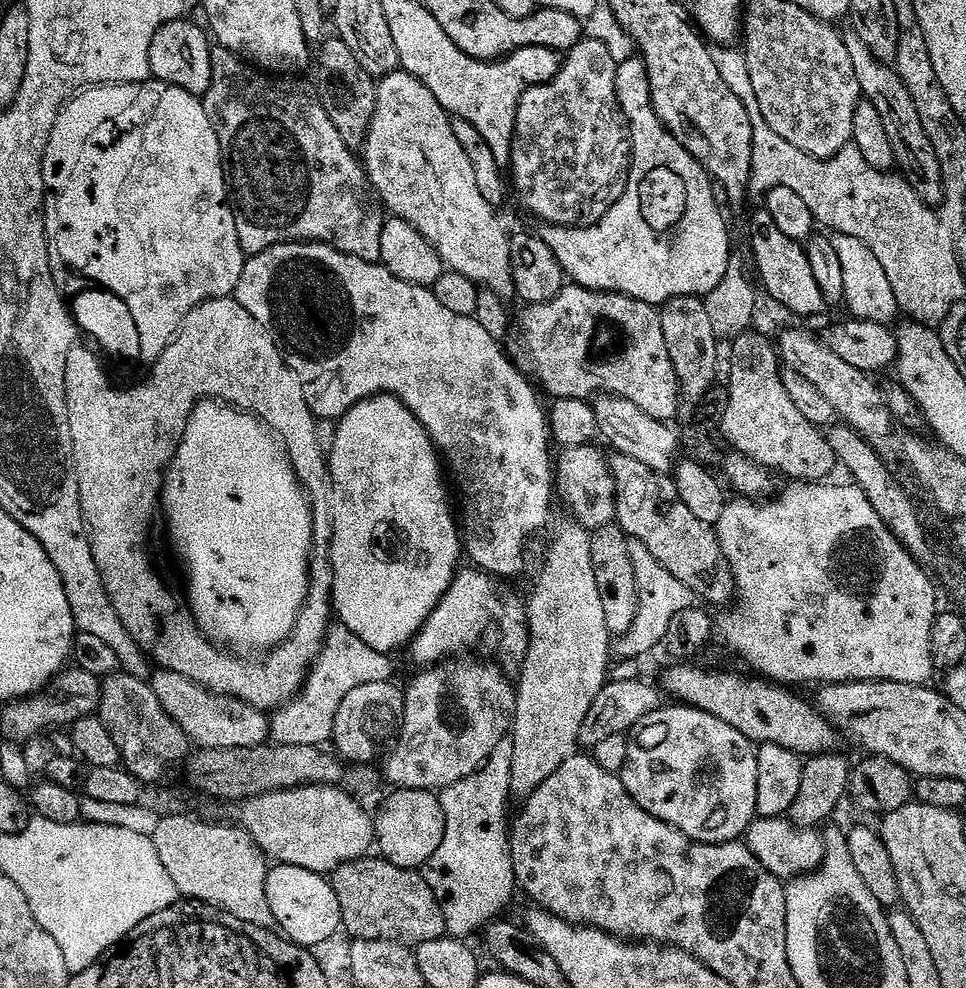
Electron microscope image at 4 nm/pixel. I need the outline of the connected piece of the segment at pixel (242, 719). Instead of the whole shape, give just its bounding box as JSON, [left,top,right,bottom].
[150,670,270,748]

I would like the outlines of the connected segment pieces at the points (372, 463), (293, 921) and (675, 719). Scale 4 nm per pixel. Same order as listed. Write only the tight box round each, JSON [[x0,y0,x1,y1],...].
[[330,394,462,654],[266,863,344,950],[626,706,762,844]]

